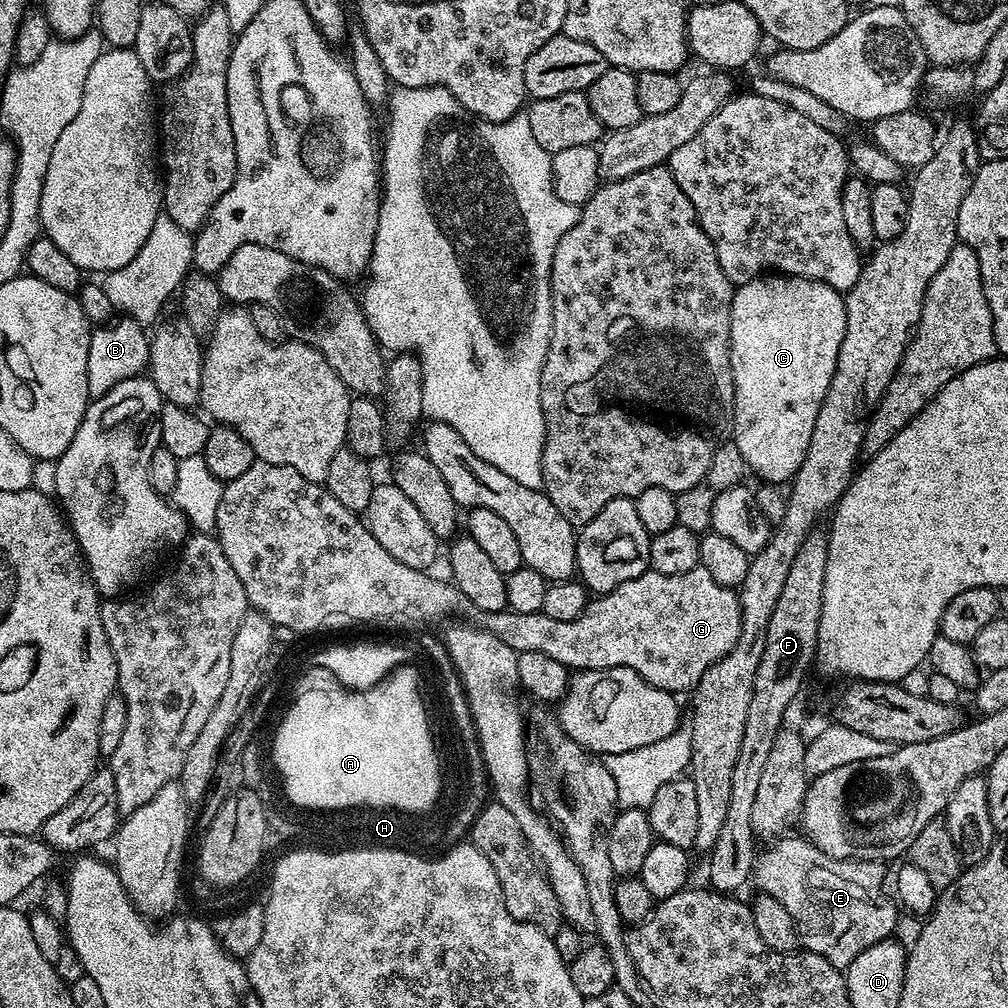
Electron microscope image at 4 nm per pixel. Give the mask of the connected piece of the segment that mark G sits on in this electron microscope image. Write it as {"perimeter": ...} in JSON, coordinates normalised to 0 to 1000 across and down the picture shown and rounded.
{"perimeter":[[[696,563],[681,565],[681,569],[653,569],[644,565],[633,573],[625,573],[625,577],[617,577],[617,581],[592,590],[569,617],[554,617],[541,607],[514,609],[501,605],[481,607],[478,611],[478,622],[498,633],[498,637],[513,649],[546,649],[546,653],[558,657],[564,665],[624,663],[650,683],[668,688],[676,688],[682,683],[683,686],[689,684],[702,662],[711,659],[726,644],[728,637],[732,637],[735,621],[736,605],[731,584],[708,577],[704,565]]]}

